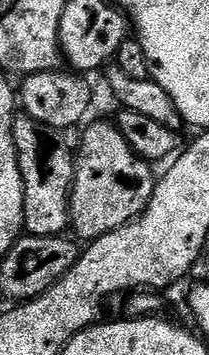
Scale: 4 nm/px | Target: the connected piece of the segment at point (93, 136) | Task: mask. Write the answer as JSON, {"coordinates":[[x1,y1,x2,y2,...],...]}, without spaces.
{"coordinates":[[113,122,92,124,83,133,82,144,76,147,74,184,70,189,73,234,79,240,93,241,138,218,154,192,156,175,150,171,151,164,135,155]]}

